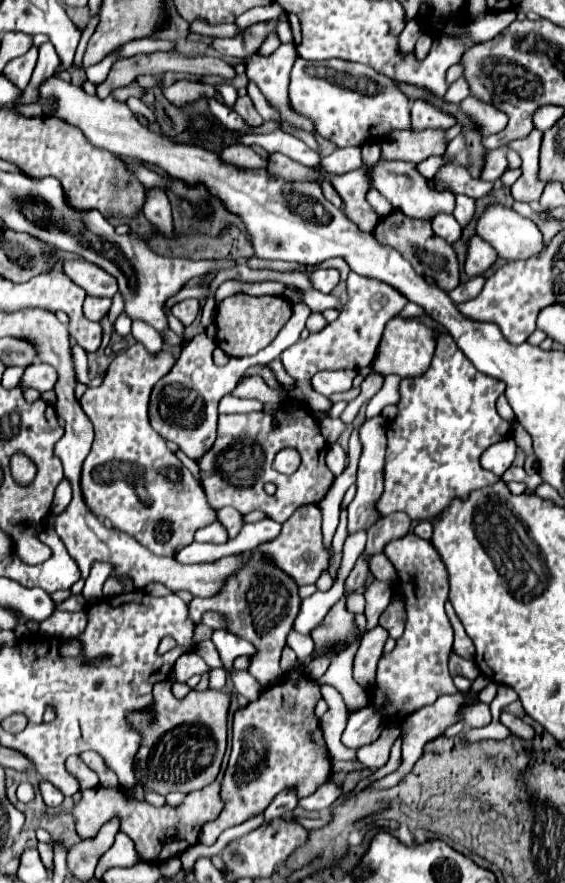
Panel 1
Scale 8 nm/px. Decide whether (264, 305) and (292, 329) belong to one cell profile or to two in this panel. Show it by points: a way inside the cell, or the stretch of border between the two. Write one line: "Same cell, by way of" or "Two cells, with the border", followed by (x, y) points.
Two cells, with the border (231, 357), (251, 357), (258, 354), (261, 350), (267, 349), (285, 327), (289, 318), (291, 318), (292, 307)

